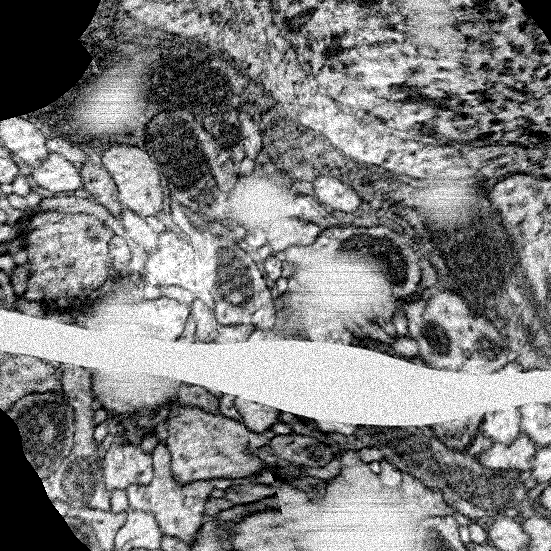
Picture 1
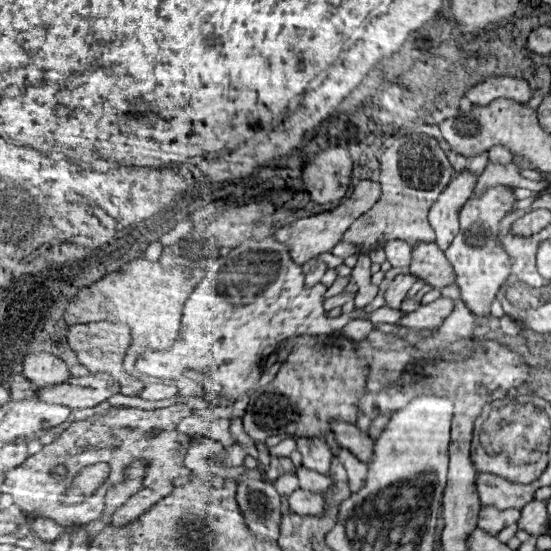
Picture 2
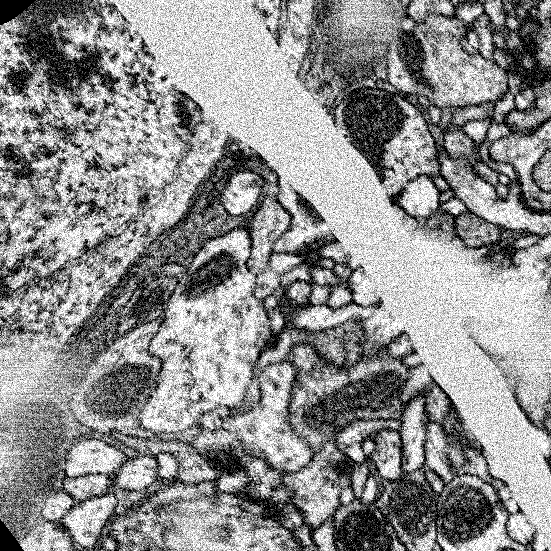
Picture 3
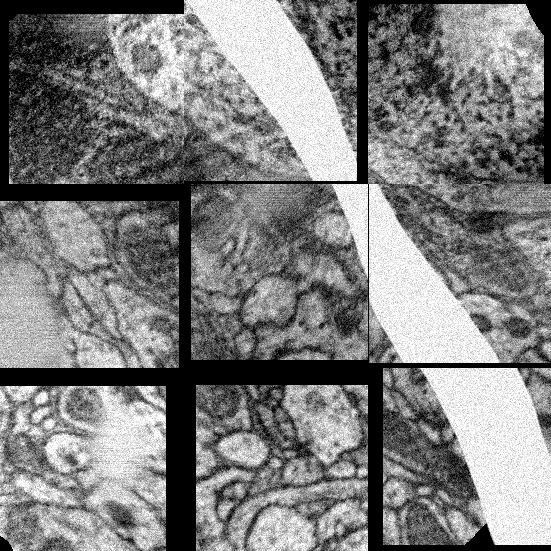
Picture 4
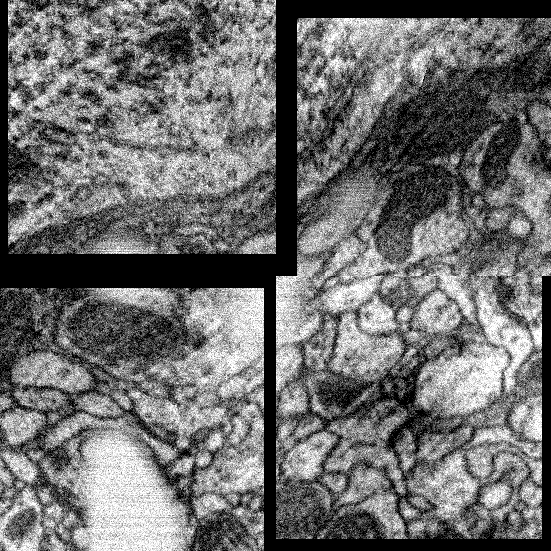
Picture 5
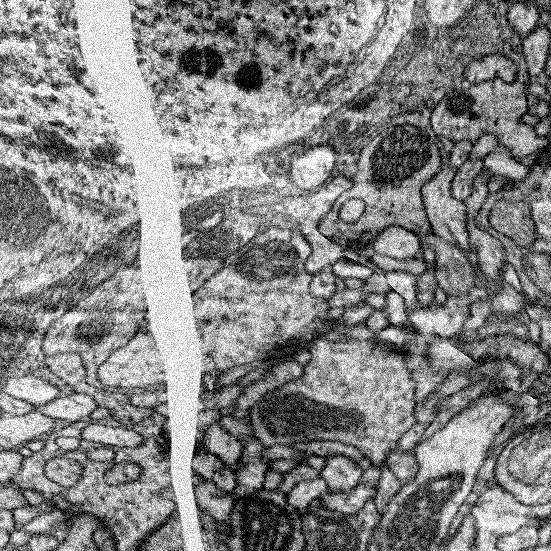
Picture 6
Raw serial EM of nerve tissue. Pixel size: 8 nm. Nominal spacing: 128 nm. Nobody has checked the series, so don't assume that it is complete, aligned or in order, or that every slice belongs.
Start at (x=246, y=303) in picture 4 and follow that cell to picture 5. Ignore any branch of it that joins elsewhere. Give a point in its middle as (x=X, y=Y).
(x=344, y=254)

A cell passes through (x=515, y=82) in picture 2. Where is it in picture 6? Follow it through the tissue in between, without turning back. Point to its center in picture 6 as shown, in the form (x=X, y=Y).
(x=492, y=65)

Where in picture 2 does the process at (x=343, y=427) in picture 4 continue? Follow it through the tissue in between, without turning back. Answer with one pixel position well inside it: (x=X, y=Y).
(x=399, y=254)

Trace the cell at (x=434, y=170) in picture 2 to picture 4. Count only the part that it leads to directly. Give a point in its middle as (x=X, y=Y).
(x=352, y=341)

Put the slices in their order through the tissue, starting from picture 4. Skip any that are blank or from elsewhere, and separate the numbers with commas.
4, 1, 5, 3, 6, 2

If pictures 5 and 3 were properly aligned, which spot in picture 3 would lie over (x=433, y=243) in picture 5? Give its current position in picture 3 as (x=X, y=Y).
(x=406, y=164)

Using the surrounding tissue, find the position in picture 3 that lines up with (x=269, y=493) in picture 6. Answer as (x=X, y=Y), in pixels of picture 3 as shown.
(x=350, y=499)

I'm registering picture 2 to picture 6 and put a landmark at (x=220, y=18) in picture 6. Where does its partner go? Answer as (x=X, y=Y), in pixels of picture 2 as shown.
(x=203, y=30)

